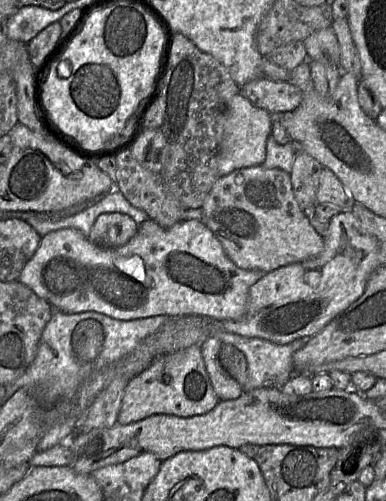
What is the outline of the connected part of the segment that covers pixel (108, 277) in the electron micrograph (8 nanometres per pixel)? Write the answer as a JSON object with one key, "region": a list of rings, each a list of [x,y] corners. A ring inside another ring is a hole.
{"region":[[[147,219],[138,225],[135,236],[125,245],[117,248],[103,247],[92,242],[89,237],[73,228],[58,229],[41,237],[40,244],[33,257],[25,264],[18,281],[33,290],[39,297],[45,299],[55,309],[64,313],[80,313],[95,311],[118,320],[132,320],[159,315],[168,316],[205,316],[218,321],[238,320],[247,312],[249,290],[262,276],[264,272],[259,270],[246,270],[239,268],[227,256],[220,241],[214,233],[199,220],[183,220],[170,227],[162,227],[155,221]]]}

